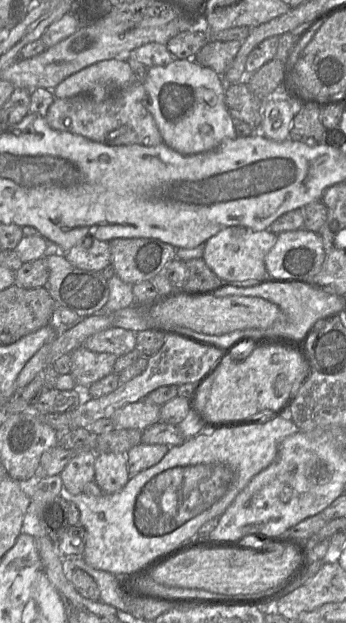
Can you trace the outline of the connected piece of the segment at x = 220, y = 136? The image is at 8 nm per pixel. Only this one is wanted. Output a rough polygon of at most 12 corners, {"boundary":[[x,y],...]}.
{"boundary":[[194,59],[148,68],[163,142],[184,155],[237,137],[223,77]]}

